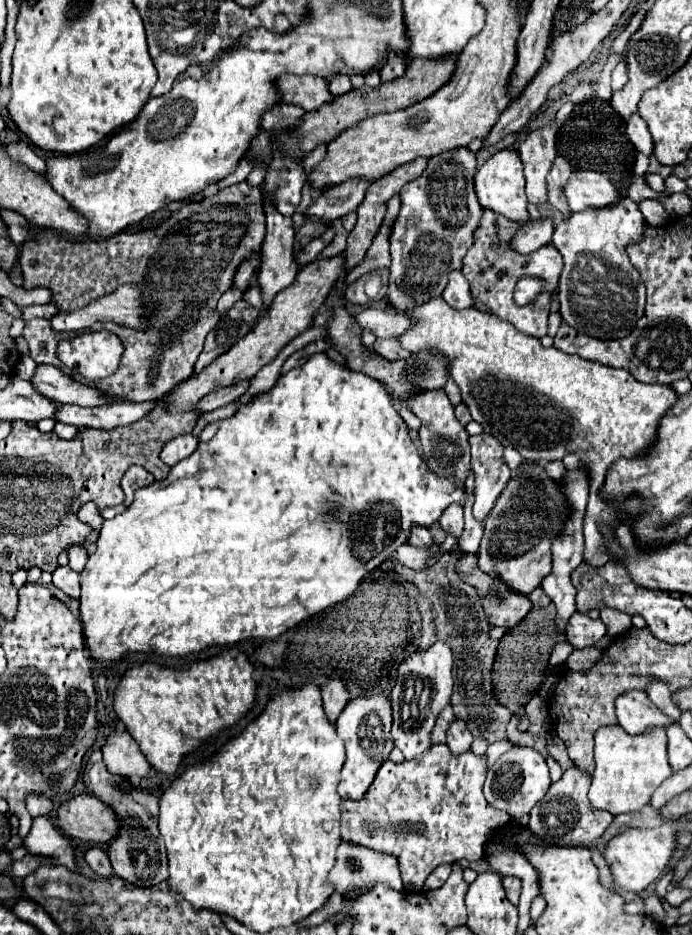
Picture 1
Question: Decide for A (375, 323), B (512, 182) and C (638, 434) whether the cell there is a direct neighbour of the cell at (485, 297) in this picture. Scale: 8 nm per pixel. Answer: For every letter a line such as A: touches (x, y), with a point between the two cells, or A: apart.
A: apart
B: touches (503, 215)
C: touches (507, 322)

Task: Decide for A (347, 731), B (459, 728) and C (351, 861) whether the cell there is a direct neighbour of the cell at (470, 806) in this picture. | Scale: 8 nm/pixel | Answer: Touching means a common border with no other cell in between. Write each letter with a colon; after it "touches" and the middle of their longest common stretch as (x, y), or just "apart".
A: touches (370, 784)
B: touches (451, 751)
C: touches (383, 852)

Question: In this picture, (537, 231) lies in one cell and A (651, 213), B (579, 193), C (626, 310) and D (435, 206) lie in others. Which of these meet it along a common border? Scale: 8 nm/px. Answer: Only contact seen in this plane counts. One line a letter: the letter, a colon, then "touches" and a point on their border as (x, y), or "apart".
A: apart
B: apart
C: touches (551, 234)
D: apart

